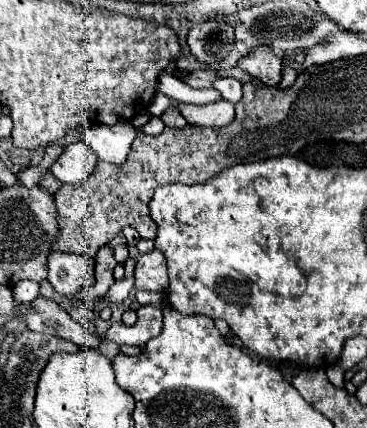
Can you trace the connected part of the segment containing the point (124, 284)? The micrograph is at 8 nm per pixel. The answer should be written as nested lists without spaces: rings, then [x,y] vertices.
[[[128,258],[126,260],[126,262],[124,263],[125,276],[121,280],[115,281],[115,283],[111,286],[110,290],[108,291],[108,294],[106,294],[106,296],[104,296],[104,298],[102,298],[102,300],[98,300],[98,302],[94,302],[94,306],[101,301],[108,302],[108,303],[120,303],[120,302],[124,301],[128,297],[130,291],[134,287],[134,267],[135,267],[135,260]]]

